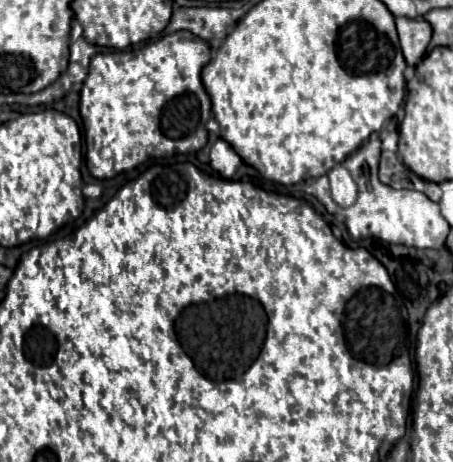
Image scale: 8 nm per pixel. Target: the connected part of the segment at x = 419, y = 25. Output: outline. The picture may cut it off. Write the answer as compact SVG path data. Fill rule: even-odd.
M398 17L396 27L398 27L404 59L406 59L408 67L414 67L424 57L426 47L430 43L430 37L432 37L430 25L424 19Z

